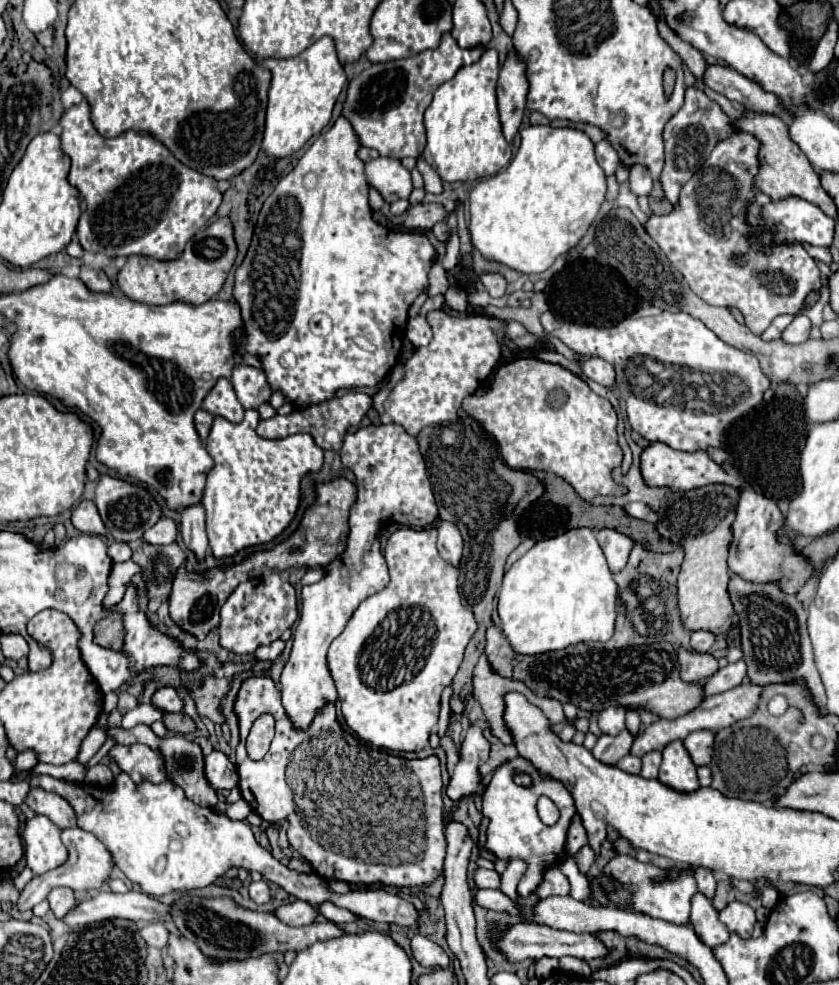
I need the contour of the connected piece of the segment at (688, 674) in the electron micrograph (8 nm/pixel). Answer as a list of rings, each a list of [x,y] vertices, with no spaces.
[[[678,651],[678,663],[682,667],[682,681],[700,683],[718,671],[718,661],[712,655],[694,655],[694,651]]]

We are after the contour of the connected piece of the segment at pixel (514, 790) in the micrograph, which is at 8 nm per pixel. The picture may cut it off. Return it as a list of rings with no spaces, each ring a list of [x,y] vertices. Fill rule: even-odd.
[[[518,757],[518,759],[512,759],[496,769],[496,773],[494,773],[484,797],[482,797],[482,815],[488,817],[488,821],[490,821],[486,827],[486,843],[484,843],[486,851],[494,853],[498,859],[524,861],[528,869],[518,883],[518,895],[524,899],[530,893],[536,893],[536,889],[544,881],[546,869],[562,863],[568,855],[566,853],[566,833],[568,833],[572,817],[576,815],[576,807],[574,807],[574,799],[572,799],[570,791],[566,791],[562,787],[562,783],[550,783],[550,779],[546,775],[538,773],[538,769],[534,769],[534,765],[530,765],[528,761]],[[516,769],[522,769],[532,775],[532,779],[534,779],[532,789],[524,789],[514,783],[512,775]],[[540,795],[550,797],[560,811],[560,819],[552,827],[544,825],[538,817],[536,801]]]

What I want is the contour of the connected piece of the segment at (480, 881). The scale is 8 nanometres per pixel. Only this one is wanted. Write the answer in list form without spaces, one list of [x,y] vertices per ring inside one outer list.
[[[476,869],[474,873],[474,883],[476,887],[490,887],[490,889],[496,889],[500,879],[498,879],[498,873],[492,871],[492,869]]]

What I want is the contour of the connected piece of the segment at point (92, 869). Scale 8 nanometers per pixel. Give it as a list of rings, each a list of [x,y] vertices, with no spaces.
[[[68,827],[68,829],[62,829],[60,837],[62,837],[64,847],[68,847],[68,859],[60,867],[34,877],[24,887],[24,891],[18,897],[18,911],[30,911],[36,903],[46,899],[46,895],[54,887],[70,887],[74,891],[90,891],[90,889],[98,889],[108,879],[108,873],[112,869],[112,859],[110,859],[110,853],[106,851],[106,847],[102,847],[102,843],[94,835],[90,835],[88,831],[84,831],[80,827]]]

